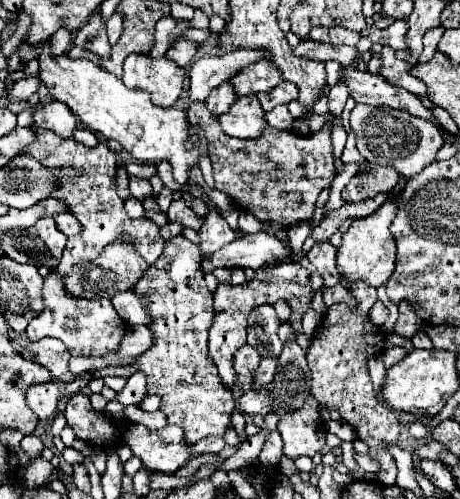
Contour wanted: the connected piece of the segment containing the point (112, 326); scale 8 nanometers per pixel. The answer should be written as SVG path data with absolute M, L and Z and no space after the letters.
M50 272L44 278L44 304L44 310L30 320L26 336L30 340L38 340L44 336L58 338L64 342L72 356L100 356L116 350L126 332L126 324L122 322L122 318L118 318L108 298L78 298L66 294L62 276L58 272Z

